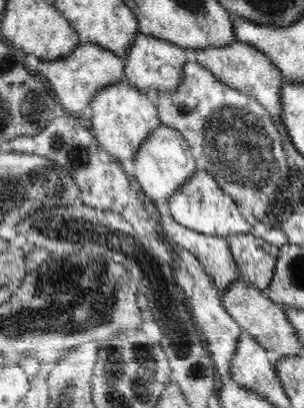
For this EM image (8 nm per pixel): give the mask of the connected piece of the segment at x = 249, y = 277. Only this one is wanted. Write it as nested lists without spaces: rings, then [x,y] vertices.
[[[231,234],[227,244],[241,270],[241,276],[260,291],[267,290],[273,278],[280,249],[253,234]]]

